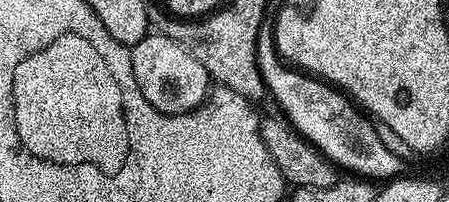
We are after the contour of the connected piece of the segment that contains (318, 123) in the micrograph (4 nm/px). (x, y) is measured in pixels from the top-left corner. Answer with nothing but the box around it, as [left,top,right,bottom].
[257,17,404,180]

